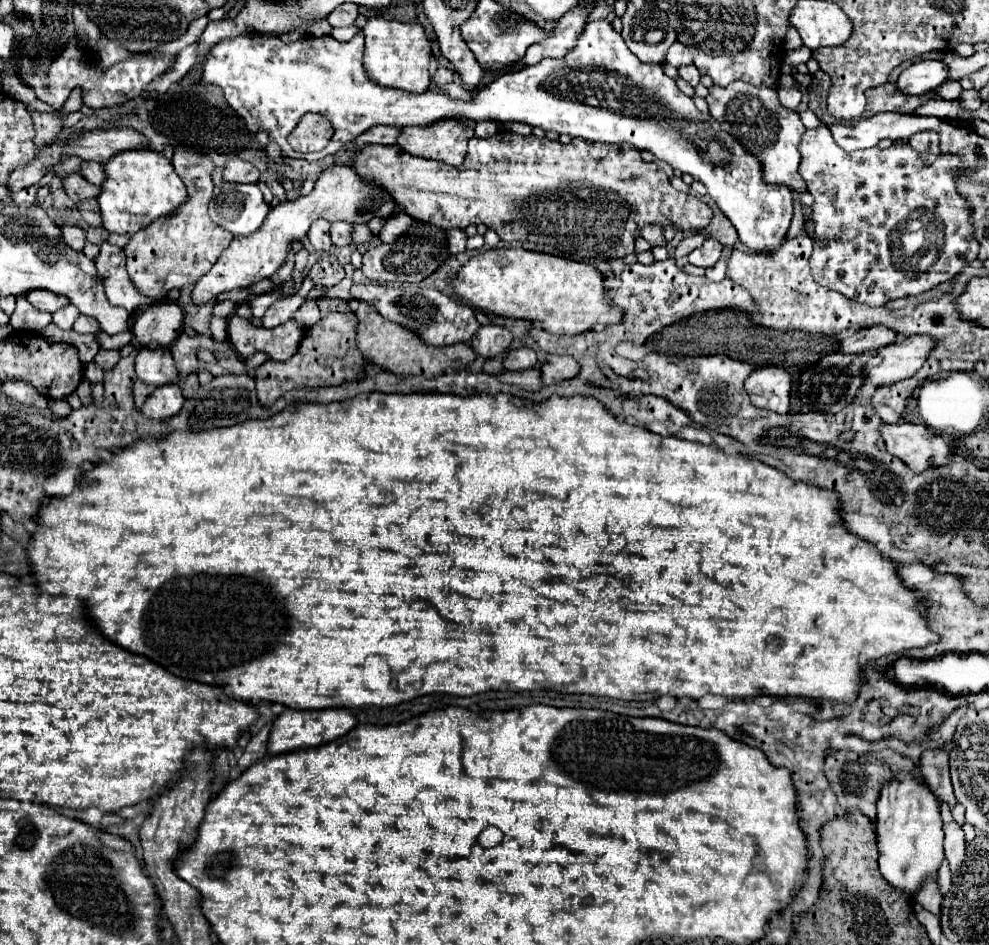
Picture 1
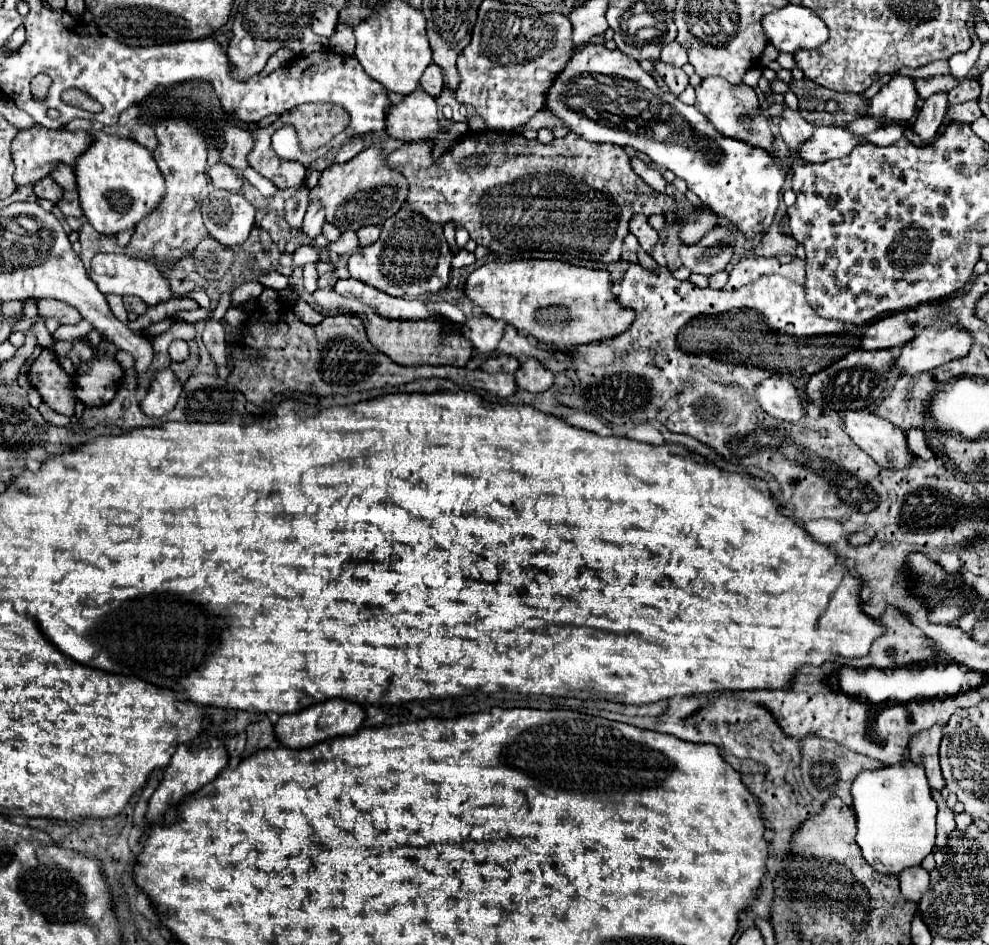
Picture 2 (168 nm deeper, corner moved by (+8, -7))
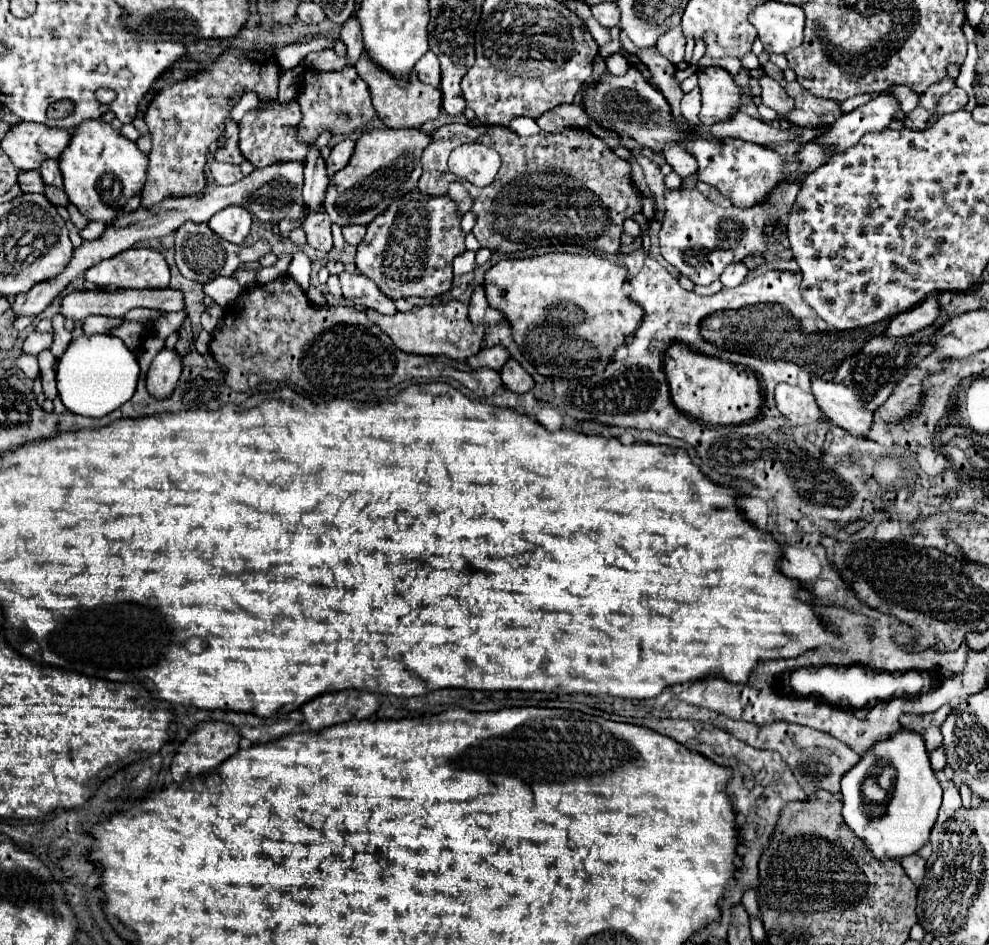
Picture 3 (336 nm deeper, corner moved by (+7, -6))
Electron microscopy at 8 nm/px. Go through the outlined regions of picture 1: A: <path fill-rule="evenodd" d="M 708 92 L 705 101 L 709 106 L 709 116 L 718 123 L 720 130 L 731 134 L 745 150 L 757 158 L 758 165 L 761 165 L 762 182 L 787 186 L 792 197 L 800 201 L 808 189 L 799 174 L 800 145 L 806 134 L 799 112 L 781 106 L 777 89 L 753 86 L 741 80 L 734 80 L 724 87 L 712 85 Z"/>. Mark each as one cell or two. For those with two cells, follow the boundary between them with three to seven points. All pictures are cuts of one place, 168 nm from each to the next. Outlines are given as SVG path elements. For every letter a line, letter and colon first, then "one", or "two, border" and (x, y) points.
A: one

